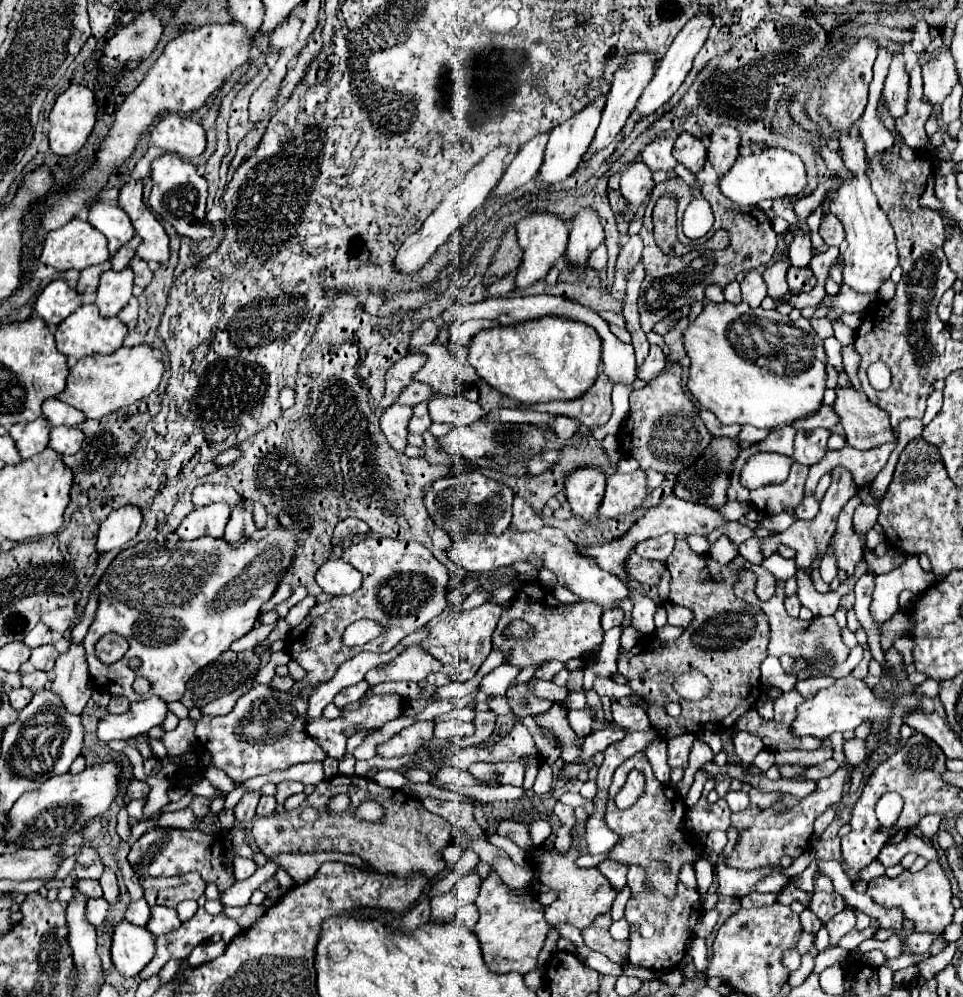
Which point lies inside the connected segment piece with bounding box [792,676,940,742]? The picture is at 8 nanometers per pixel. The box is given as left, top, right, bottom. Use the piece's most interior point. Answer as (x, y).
(847, 703)

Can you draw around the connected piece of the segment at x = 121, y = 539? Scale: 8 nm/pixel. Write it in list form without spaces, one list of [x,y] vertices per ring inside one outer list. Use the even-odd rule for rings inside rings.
[[[124,506],[114,510],[106,522],[100,526],[96,552],[106,554],[114,548],[122,548],[126,542],[130,542],[140,528],[142,514],[136,506]]]

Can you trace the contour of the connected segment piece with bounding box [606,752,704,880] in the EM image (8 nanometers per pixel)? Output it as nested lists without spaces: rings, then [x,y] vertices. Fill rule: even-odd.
[[[638,752],[634,754],[632,758],[628,758],[626,762],[622,762],[614,776],[612,776],[612,784],[610,784],[610,800],[608,800],[608,806],[606,806],[606,822],[610,826],[610,830],[620,836],[618,843],[608,852],[608,860],[615,860],[626,866],[632,866],[632,864],[638,864],[648,872],[648,878],[656,878],[656,872],[658,872],[658,864],[654,864],[658,858],[666,858],[666,862],[670,864],[670,874],[674,874],[674,880],[678,878],[682,866],[684,866],[684,860],[692,860],[692,852],[704,852],[704,846],[700,842],[696,842],[694,834],[692,832],[686,832],[680,828],[682,820],[686,815],[686,806],[681,799],[680,794],[676,794],[675,790],[665,784],[660,784],[656,780],[656,776],[652,774],[652,766],[648,762],[648,758]],[[632,768],[638,768],[646,774],[646,794],[628,810],[618,810],[616,804],[614,804],[614,796],[616,792],[624,786],[626,782],[626,776]],[[652,828],[652,830],[650,830]],[[684,840],[690,844],[690,846],[684,846]]]

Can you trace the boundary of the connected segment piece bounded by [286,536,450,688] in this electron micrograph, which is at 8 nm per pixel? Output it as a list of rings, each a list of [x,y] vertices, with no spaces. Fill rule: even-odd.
[[[364,536],[360,542],[344,548],[342,558],[352,564],[362,574],[362,588],[348,596],[334,596],[326,604],[316,604],[310,614],[300,624],[300,636],[296,640],[296,628],[286,636],[286,648],[292,660],[296,660],[304,670],[306,678],[298,682],[298,688],[318,686],[330,680],[338,666],[354,658],[362,650],[386,652],[392,650],[404,636],[428,624],[446,608],[446,590],[448,590],[448,568],[440,564],[434,554],[420,542],[404,542],[392,538],[372,538]],[[356,620],[376,620],[384,624],[380,638],[360,646],[346,646],[342,636],[344,630]]]

